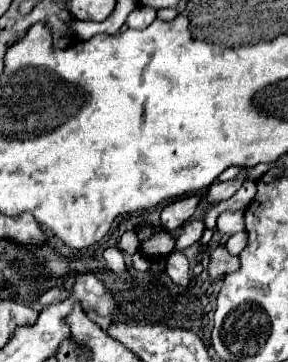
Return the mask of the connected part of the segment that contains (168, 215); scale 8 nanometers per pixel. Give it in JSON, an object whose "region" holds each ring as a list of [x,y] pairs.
{"region":[[[193,195],[193,197],[185,197],[185,199],[177,199],[169,205],[163,207],[161,211],[161,225],[167,229],[167,231],[177,231],[197,209],[201,197]]]}

